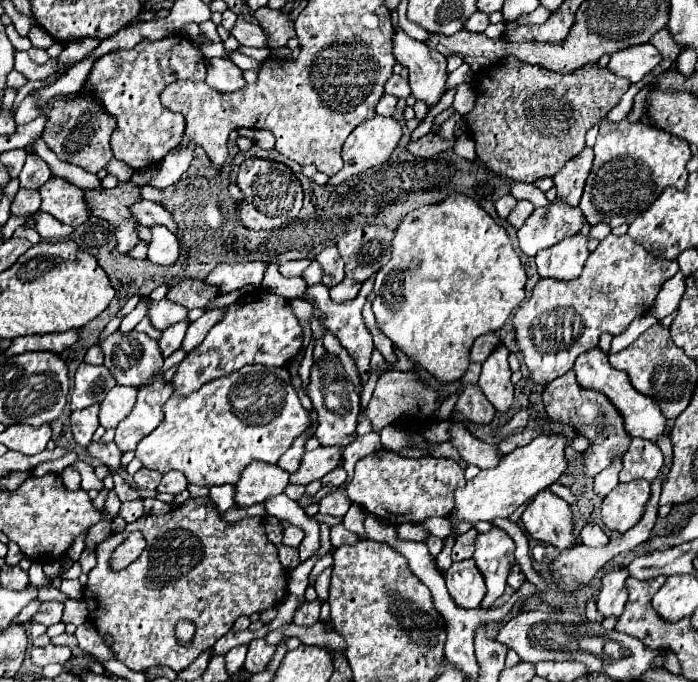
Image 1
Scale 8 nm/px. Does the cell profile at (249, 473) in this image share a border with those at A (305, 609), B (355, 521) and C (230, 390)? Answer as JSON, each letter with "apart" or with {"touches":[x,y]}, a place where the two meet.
{"A":"apart","B":"apart","C":{"touches":[249,464]}}

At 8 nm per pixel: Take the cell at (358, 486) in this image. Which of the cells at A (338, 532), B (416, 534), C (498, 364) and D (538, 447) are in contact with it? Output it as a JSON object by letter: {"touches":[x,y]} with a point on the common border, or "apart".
{"A":"apart","B":{"touches":[409,522]},"C":"apart","D":{"touches":[453,497]}}

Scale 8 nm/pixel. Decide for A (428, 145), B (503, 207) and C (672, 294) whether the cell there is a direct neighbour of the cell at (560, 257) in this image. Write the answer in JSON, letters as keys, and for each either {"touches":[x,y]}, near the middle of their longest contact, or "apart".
{"A":"apart","B":"apart","C":"apart"}

